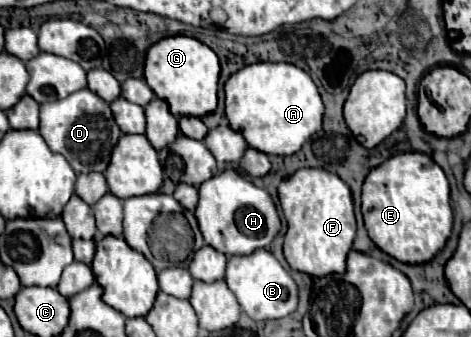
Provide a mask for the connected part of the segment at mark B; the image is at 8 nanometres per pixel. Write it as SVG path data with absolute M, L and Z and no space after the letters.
M255 250L249 256L229 256L225 282L241 308L253 320L277 320L297 308L297 286L287 270L267 250Z

